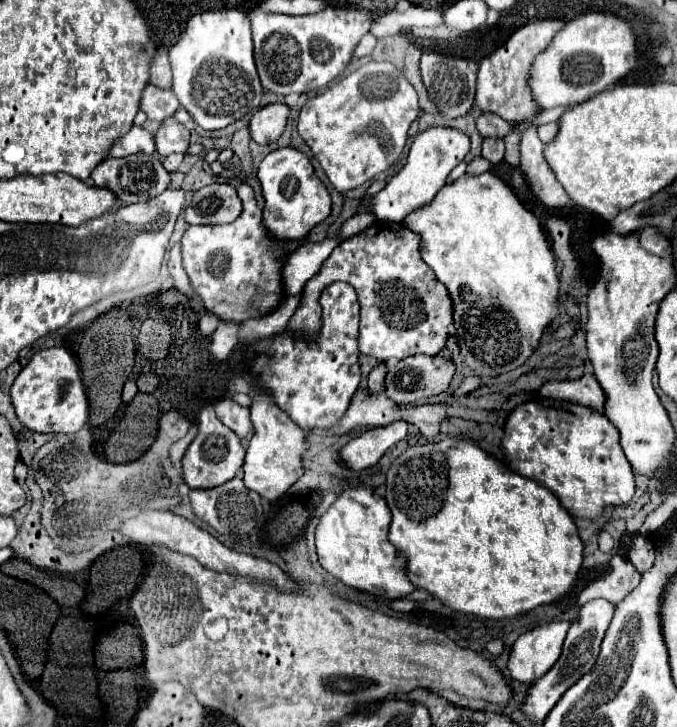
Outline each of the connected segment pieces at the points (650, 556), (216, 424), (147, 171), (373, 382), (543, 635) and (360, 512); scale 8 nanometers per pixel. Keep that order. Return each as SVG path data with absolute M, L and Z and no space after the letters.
M637 535L633 539L633 543L631 543L631 547L627 549L627 557L629 557L629 561L635 565L637 570L643 574L647 569L651 568L653 559L655 559L651 541L647 537L643 537L643 535Z
M207 405L199 415L199 435L189 445L183 457L183 481L189 485L189 489L219 487L241 471L243 457L245 457L243 441L217 419L215 407Z
M129 155L129 157L111 157L111 161L103 161L97 165L97 169L91 175L93 185L111 189L121 203L139 203L147 201L151 197L157 197L169 187L169 173L163 169L159 155Z
M379 363L379 365L369 373L369 391L371 391L371 393L381 393L381 391L385 391L385 373L387 373L385 363Z
M569 621L549 623L521 635L509 655L507 669L515 681L533 683L541 679L559 659Z
M357 485L357 487L345 489L341 495L337 495L333 505L325 511L325 515L319 519L319 523L315 527L315 547L317 547L321 567L327 573L331 573L333 577L337 577L339 581L343 581L345 585L375 593L389 601L411 593L415 587L409 583L409 579L405 575L405 559L397 557L397 549L393 547L393 543L387 537L389 523L391 523L391 511L389 511L385 499L379 497L371 485Z

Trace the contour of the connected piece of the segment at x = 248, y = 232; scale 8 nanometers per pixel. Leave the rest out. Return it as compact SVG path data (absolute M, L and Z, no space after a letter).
M241 183L239 185L239 199L243 201L243 213L229 225L191 225L183 239L183 267L191 279L191 285L201 299L201 305L205 311L221 317L223 321L235 321L241 323L249 317L261 317L269 311L273 311L279 305L279 299L283 295L283 285L281 285L281 265L283 259L289 251L299 247L297 243L281 245L271 241L271 237L265 233L263 223L261 223L261 209L257 207L255 193L249 185Z

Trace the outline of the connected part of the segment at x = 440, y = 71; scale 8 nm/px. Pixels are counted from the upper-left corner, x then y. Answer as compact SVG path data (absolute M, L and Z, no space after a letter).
M425 51L421 57L421 75L431 101L445 117L461 117L471 109L475 99L475 73L467 67L467 61Z

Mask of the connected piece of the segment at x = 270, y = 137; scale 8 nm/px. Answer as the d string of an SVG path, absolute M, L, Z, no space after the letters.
M285 103L265 105L263 109L255 111L251 117L251 123L249 123L251 137L259 145L269 145L283 135L287 127L287 119L289 119L289 107Z

